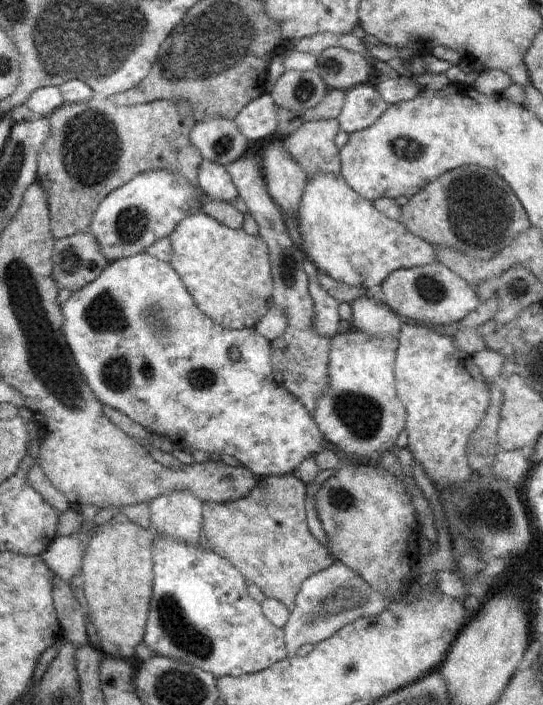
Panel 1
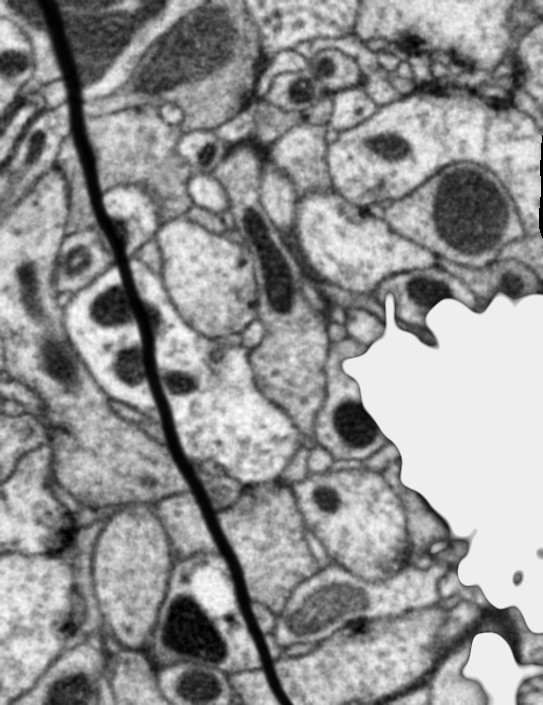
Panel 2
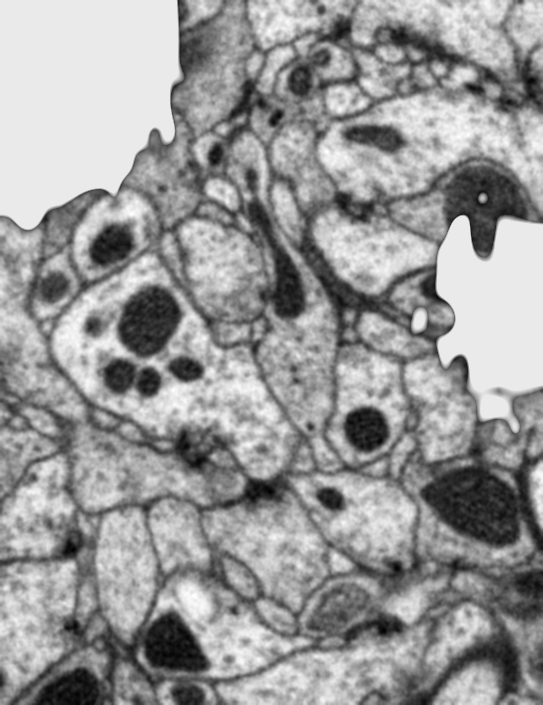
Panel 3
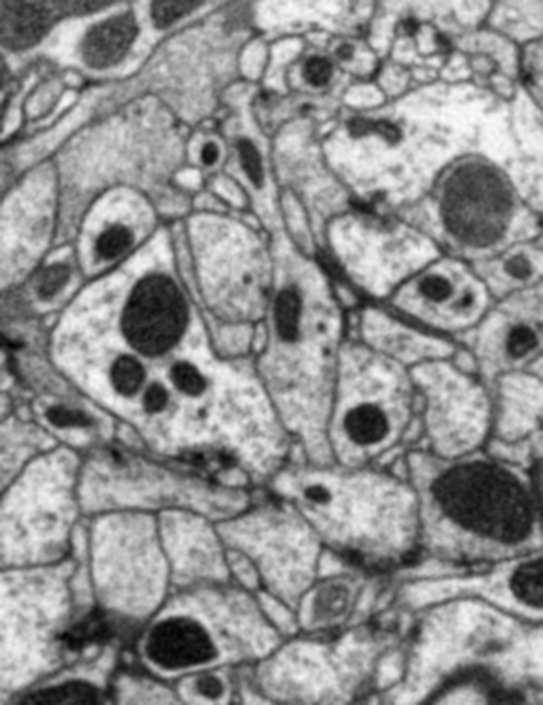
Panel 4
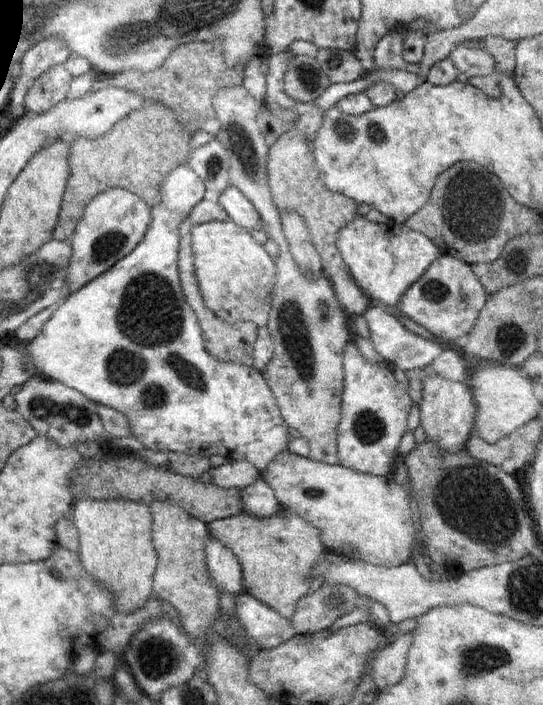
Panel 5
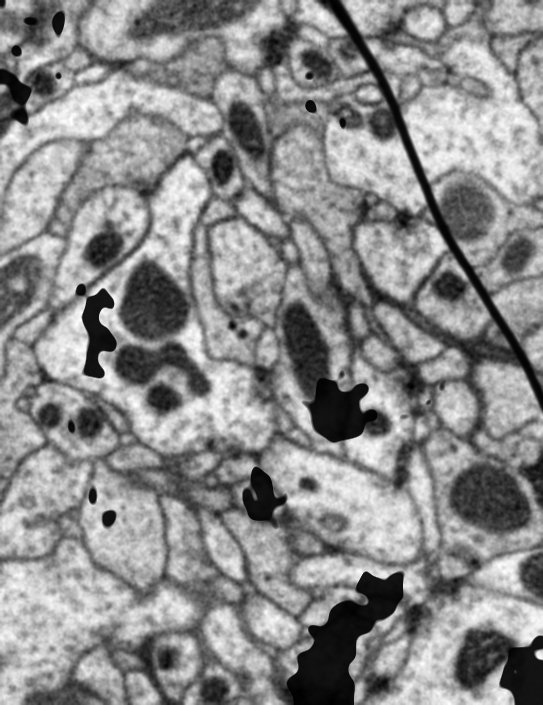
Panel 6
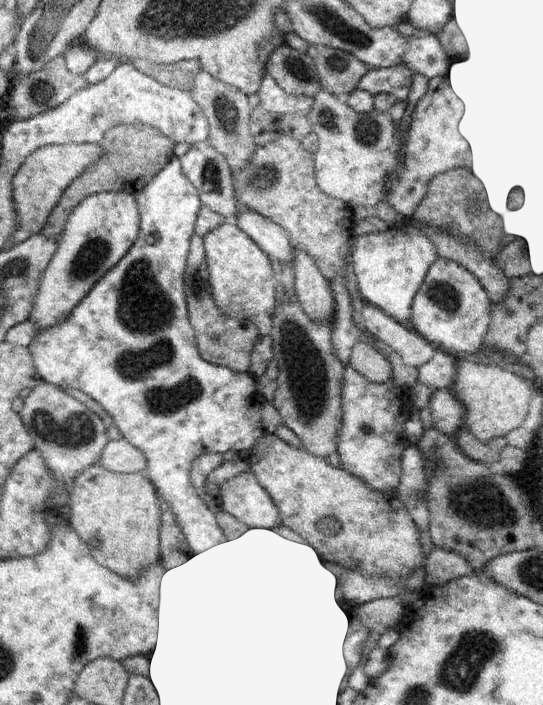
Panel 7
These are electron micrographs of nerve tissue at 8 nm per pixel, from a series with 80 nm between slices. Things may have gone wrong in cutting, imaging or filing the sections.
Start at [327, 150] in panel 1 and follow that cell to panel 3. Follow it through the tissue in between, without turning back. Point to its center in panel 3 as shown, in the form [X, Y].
[292, 155]

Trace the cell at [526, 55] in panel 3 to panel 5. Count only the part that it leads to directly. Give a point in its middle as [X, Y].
[515, 15]

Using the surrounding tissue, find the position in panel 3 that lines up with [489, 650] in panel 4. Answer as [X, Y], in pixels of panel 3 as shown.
[487, 655]

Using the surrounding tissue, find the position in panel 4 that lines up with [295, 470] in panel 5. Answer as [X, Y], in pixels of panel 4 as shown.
[290, 472]

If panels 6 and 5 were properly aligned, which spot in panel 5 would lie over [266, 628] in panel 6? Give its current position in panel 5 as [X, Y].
[254, 632]

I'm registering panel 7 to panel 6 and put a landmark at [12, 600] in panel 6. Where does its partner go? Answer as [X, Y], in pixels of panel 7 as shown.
[16, 604]

